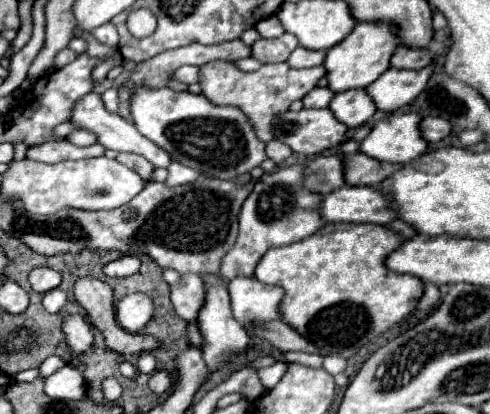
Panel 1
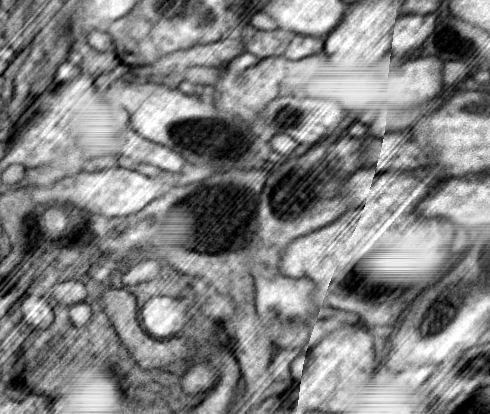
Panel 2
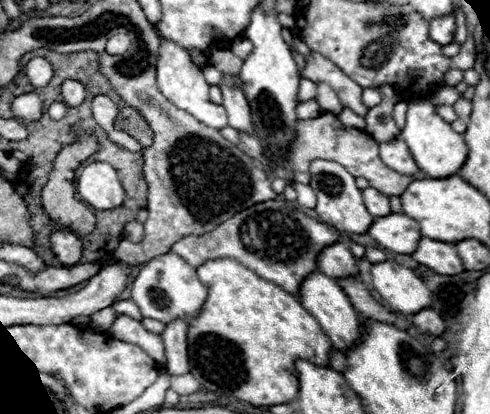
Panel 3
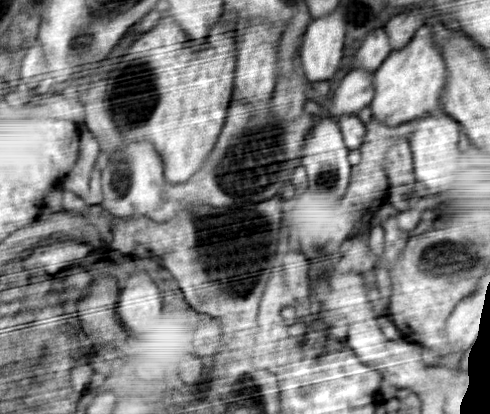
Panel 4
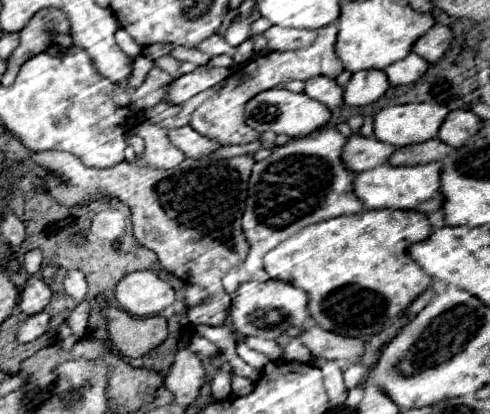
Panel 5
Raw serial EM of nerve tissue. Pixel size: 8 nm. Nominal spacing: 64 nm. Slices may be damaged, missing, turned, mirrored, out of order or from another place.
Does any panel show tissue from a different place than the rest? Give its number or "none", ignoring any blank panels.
none

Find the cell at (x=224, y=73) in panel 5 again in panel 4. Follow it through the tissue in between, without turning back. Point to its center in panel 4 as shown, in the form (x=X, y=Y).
(x=359, y=258)

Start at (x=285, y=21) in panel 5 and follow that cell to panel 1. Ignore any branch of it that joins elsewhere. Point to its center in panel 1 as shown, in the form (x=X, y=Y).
(x=319, y=24)

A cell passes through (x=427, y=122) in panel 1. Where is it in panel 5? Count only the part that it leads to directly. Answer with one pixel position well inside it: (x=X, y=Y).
(x=460, y=125)

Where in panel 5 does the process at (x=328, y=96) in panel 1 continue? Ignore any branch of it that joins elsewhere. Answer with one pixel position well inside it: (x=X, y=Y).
(x=323, y=89)

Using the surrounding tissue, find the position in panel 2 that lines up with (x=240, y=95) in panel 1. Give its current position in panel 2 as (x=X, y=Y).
(x=243, y=91)

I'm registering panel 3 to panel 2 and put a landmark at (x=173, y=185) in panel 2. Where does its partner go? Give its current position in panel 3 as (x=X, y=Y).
(x=214, y=125)

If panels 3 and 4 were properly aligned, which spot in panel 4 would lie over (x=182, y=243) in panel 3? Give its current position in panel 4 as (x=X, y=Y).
(x=172, y=215)

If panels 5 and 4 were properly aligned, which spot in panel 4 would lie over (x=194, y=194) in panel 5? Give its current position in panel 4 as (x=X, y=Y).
(x=242, y=254)

